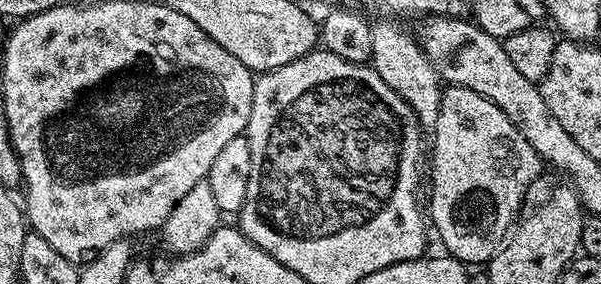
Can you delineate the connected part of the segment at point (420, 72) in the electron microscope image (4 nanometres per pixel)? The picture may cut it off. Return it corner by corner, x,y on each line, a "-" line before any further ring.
375,21
371,27
373,35
373,55
369,62
372,69
397,91
405,103
409,103
411,112
416,118
434,118
439,109
439,103
443,98
444,86
438,71
431,65
431,60
423,53
423,47
414,36
411,37
395,21

